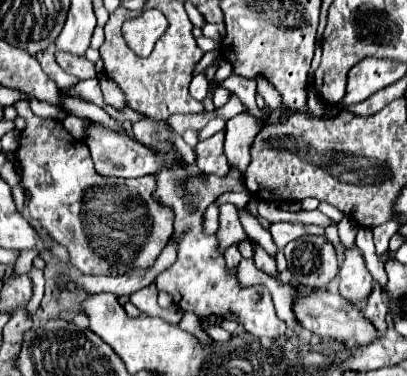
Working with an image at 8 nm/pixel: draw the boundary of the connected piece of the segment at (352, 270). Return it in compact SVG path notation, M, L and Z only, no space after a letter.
M357 248L347 250L345 262L339 270L339 278L339 294L361 308L365 304L365 298L369 298L369 290L373 290L373 278L365 268L363 256Z

